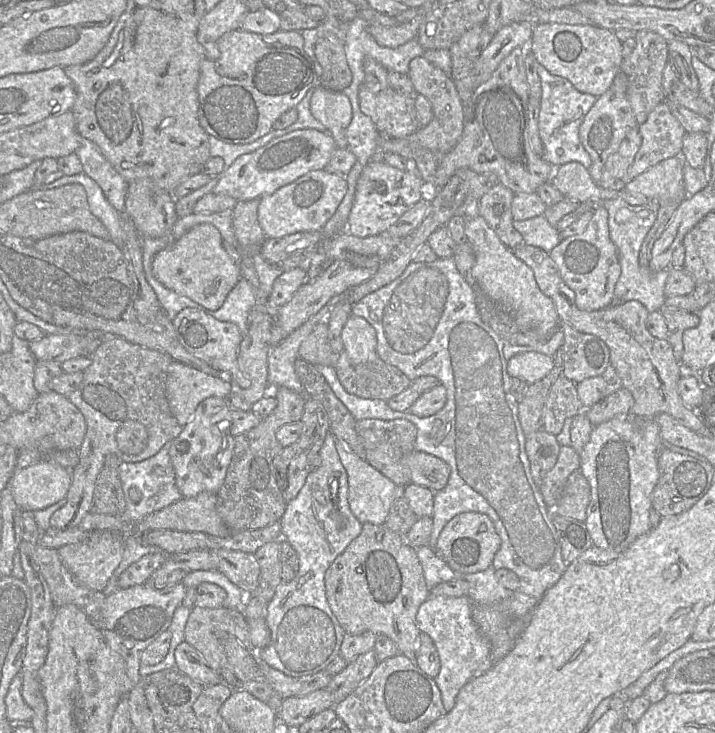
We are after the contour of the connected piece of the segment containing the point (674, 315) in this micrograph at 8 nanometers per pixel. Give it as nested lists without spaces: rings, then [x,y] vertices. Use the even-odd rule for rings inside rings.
[[[663,305],[660,312],[665,318],[668,328],[667,341],[671,344],[675,357],[680,361],[683,355],[683,333],[685,330],[699,325],[698,313],[671,309]]]

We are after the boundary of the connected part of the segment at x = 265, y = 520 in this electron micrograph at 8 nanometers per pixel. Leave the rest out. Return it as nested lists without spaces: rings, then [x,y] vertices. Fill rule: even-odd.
[[[276,387],[271,393],[277,400],[276,408],[269,416],[262,418],[258,426],[235,437],[232,461],[217,493],[217,512],[231,533],[265,528],[279,522],[285,512],[287,503],[273,470],[273,460],[283,450],[276,433],[282,426],[300,421],[306,395],[286,387]]]

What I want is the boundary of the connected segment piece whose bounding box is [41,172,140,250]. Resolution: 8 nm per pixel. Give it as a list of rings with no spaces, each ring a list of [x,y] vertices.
[[[84,172],[75,175],[64,175],[61,178],[45,183],[41,187],[54,189],[75,183],[85,188],[92,214],[105,225],[109,232],[110,240],[121,250],[128,238],[137,238],[140,235],[126,214],[117,211],[109,203],[100,186]]]

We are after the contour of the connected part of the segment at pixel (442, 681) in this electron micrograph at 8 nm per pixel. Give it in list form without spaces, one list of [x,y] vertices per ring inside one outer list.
[[[429,596],[419,607],[415,624],[433,640],[440,658],[440,671],[434,680],[440,689],[446,712],[452,710],[461,688],[473,677],[487,671],[494,663],[488,639],[472,617],[475,605],[468,596]]]

